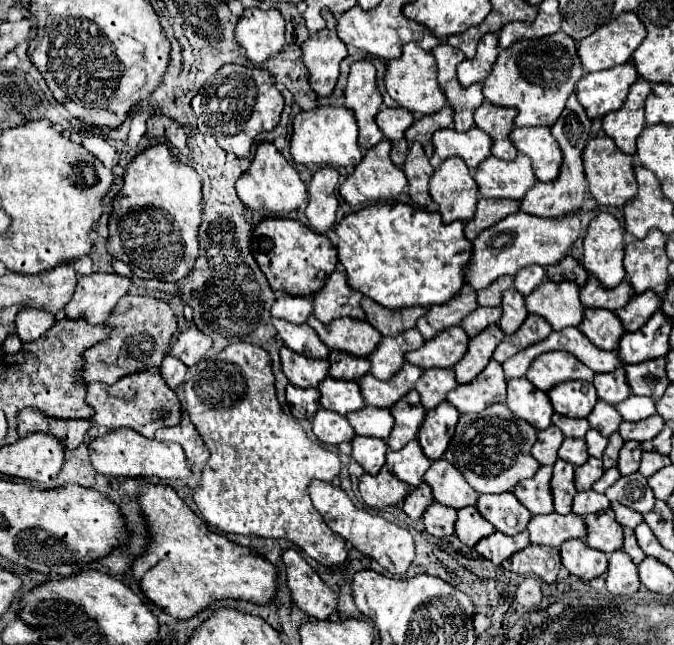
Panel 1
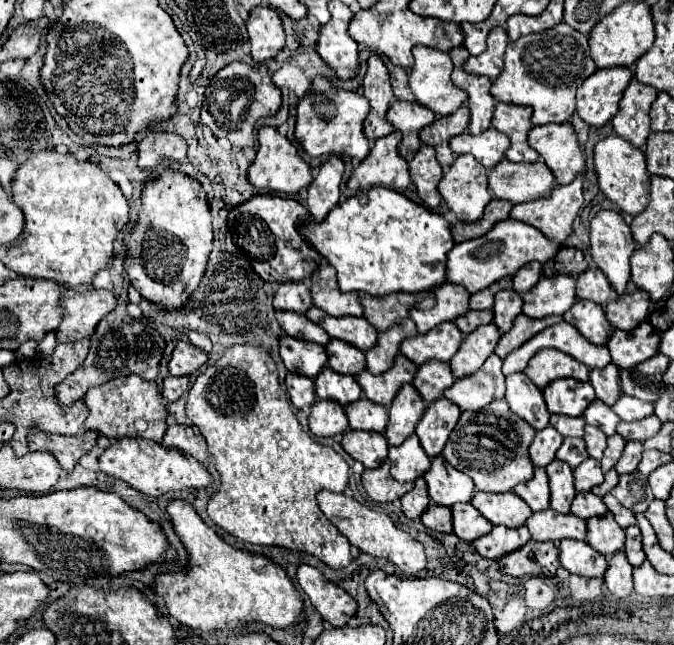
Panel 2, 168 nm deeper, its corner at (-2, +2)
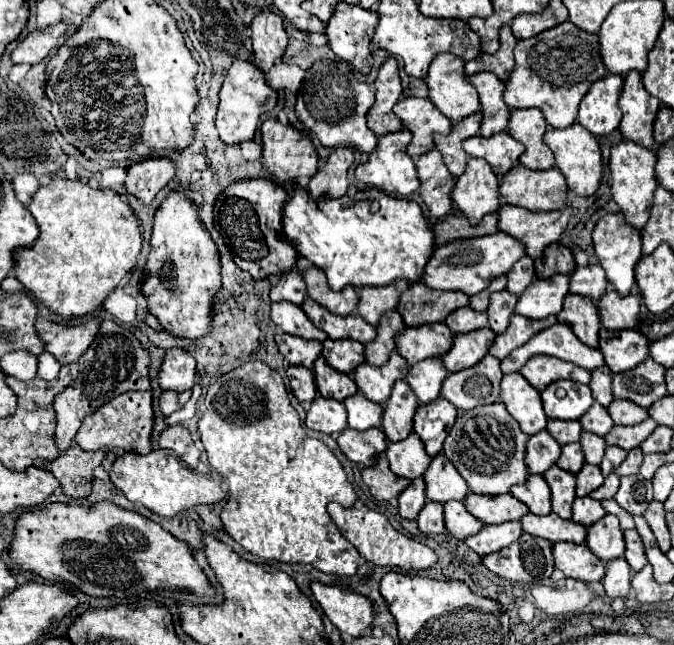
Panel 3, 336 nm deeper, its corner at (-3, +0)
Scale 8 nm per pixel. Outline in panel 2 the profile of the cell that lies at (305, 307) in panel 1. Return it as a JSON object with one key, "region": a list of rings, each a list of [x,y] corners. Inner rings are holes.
{"region":[[[286,281],[274,295],[274,309],[306,313],[312,307],[310,289],[304,281]]]}

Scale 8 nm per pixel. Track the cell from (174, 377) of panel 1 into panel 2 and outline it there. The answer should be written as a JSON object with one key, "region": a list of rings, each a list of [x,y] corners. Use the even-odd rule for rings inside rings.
{"region":[[[166,377],[164,379],[164,389],[162,389],[164,399],[178,401],[188,391],[188,383],[190,383],[188,377]]]}

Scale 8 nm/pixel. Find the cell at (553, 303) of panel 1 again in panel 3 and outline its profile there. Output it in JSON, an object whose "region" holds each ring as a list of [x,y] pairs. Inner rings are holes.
{"region":[[[555,275],[549,279],[535,279],[523,295],[519,295],[515,313],[527,319],[547,319],[549,315],[557,315],[563,309],[565,295],[569,293],[569,277]]]}

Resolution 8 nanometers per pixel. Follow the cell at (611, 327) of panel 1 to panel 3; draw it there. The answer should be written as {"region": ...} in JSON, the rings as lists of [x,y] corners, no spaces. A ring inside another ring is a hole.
{"region":[[[569,293],[557,319],[559,323],[567,323],[585,345],[589,347],[599,345],[601,319],[599,319],[599,311],[595,303],[589,297],[577,297]]]}

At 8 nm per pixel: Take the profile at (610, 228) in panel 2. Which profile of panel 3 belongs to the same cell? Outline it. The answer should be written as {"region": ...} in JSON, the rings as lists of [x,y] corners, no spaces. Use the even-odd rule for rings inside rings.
{"region":[[[609,213],[597,221],[593,229],[593,245],[595,245],[595,255],[599,259],[599,265],[605,269],[613,291],[619,295],[627,295],[635,283],[633,267],[641,259],[641,233],[635,227],[627,225],[621,213],[617,215]]]}

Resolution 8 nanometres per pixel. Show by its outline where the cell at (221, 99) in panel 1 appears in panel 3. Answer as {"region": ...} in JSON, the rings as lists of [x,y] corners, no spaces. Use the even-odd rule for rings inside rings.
{"region":[[[237,59],[227,71],[221,91],[219,91],[219,109],[215,117],[215,127],[219,131],[219,137],[225,143],[235,143],[235,145],[243,141],[251,141],[255,135],[259,117],[271,111],[275,105],[277,105],[277,91],[273,91],[267,85],[265,75],[253,63]]]}

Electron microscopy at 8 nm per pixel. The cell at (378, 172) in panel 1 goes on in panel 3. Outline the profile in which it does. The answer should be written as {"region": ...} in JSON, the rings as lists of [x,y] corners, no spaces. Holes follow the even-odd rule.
{"region":[[[401,129],[397,133],[387,133],[383,137],[379,137],[375,151],[369,155],[367,163],[357,165],[355,169],[355,177],[357,181],[375,187],[387,195],[393,197],[407,197],[409,193],[419,189],[419,177],[415,171],[415,165],[411,161],[411,157],[407,155],[407,145],[411,141],[411,131],[409,129]]]}

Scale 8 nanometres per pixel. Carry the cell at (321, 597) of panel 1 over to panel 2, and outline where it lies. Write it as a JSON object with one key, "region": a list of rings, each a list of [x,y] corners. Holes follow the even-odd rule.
{"region":[[[300,565],[298,583],[302,591],[310,597],[312,605],[320,611],[324,621],[332,623],[334,627],[346,625],[356,615],[356,599],[338,585],[330,583],[324,575],[320,575],[318,569],[310,565]]]}

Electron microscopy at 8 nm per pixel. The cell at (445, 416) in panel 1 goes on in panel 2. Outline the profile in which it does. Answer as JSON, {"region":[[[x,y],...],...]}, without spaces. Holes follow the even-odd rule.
{"region":[[[444,397],[426,405],[424,415],[416,425],[416,435],[420,437],[420,443],[428,457],[436,457],[442,453],[444,443],[450,431],[454,429],[458,417],[460,417],[458,405]]]}

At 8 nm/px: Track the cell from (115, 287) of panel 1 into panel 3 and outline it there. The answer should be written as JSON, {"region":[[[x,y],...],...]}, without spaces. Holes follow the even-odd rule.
{"region":[[[39,317],[35,321],[35,327],[39,337],[45,341],[45,351],[53,353],[61,365],[67,365],[79,361],[79,357],[85,353],[95,333],[99,331],[99,323],[101,319],[93,319],[83,325],[63,325]]]}

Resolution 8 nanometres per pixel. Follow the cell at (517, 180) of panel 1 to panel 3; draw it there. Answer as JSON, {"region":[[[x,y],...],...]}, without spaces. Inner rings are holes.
{"region":[[[517,165],[503,175],[499,193],[507,203],[533,211],[555,211],[567,203],[567,183],[555,167],[533,171]]]}

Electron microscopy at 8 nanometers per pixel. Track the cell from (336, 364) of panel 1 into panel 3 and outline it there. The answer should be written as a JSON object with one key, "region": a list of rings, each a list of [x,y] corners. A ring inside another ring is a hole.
{"region":[[[325,339],[323,357],[339,373],[353,373],[361,363],[365,363],[365,347],[349,339]]]}

